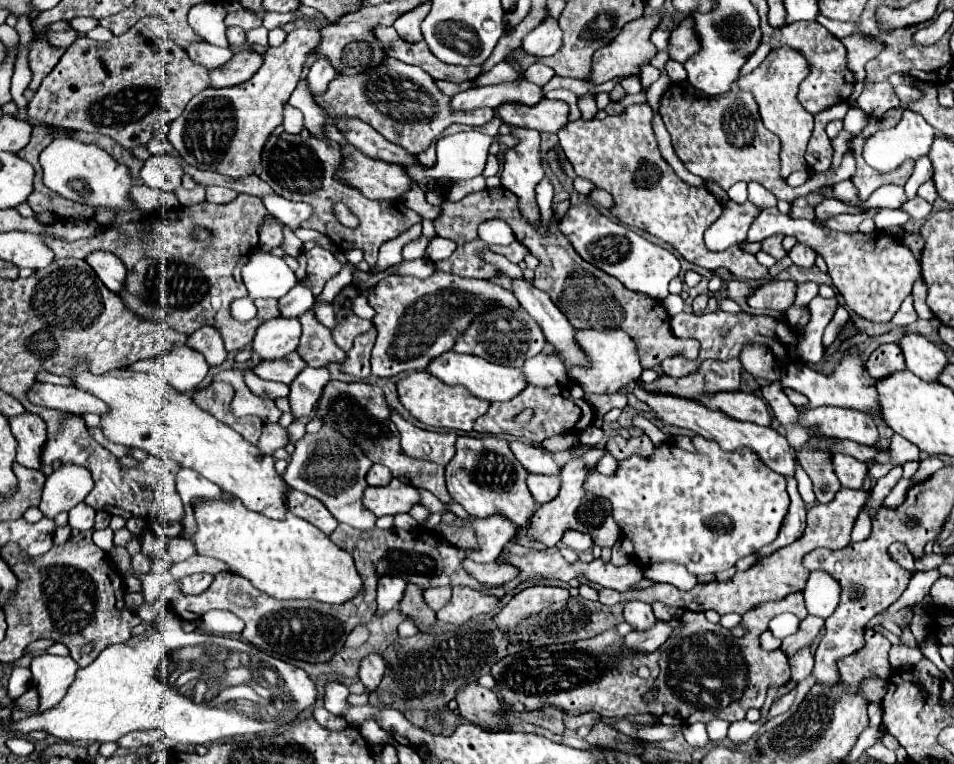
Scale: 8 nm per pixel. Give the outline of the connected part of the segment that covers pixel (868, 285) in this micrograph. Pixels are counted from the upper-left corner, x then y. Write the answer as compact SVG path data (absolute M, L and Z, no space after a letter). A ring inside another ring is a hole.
M768 207L752 223L748 231L748 241L764 241L766 237L776 233L794 235L800 243L814 247L824 257L834 287L842 295L844 305L854 315L872 323L888 323L900 309L904 297L910 295L912 283L920 275L920 265L916 263L912 251L902 243L900 237L882 229L874 229L870 233L842 233L816 227L808 219L790 219L788 215L782 215L776 207Z

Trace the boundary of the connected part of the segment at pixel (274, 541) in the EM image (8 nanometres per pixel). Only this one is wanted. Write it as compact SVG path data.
M206 501L194 509L200 555L220 559L256 589L274 599L316 599L340 605L354 599L362 589L362 577L350 553L334 545L318 527L288 513L286 521L272 521L252 513L240 501Z

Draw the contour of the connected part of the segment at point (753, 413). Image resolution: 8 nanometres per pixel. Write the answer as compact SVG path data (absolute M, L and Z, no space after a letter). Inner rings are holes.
M722 391L722 393L714 393L714 395L696 397L696 401L700 405L704 405L706 409L720 411L736 421L748 421L748 423L756 423L756 425L770 425L770 421L772 421L772 415L768 413L766 403L752 393Z

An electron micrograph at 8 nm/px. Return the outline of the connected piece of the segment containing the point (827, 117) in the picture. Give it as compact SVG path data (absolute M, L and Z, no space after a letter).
M839 103L814 115L814 133L808 143L808 151L804 155L808 167L814 169L814 173L828 171L830 163L832 163L834 149L832 149L832 143L826 135L826 125L832 120L842 120L849 109L849 105Z

